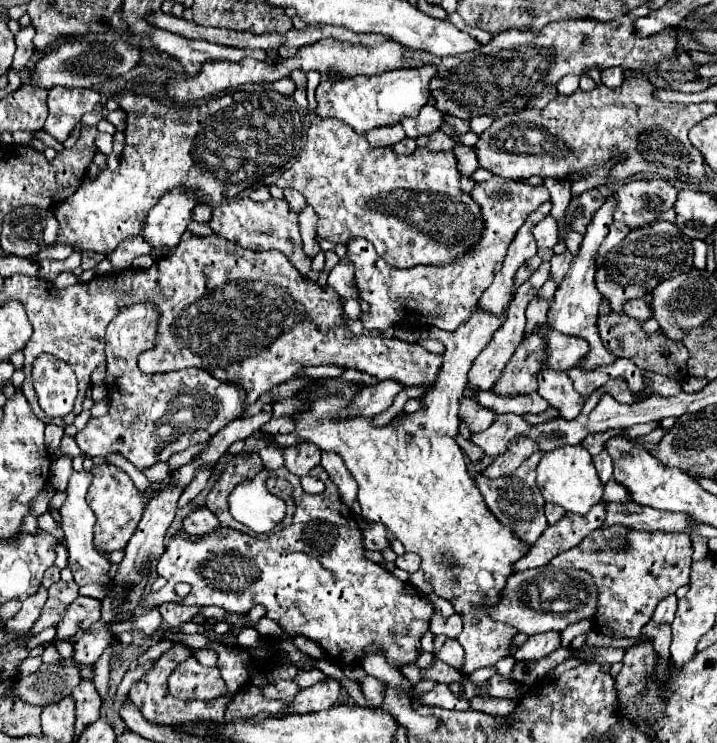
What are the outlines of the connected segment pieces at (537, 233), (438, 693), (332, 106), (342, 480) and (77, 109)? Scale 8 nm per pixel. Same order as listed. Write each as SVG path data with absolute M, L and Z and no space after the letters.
M547 214L545 220L541 220L533 228L533 236L535 236L539 248L553 248L557 244L557 222L555 222L555 218L551 214Z
M437 684L431 692L421 696L421 702L427 706L439 706L447 710L469 710L471 708L469 700L461 700L453 696L453 692L449 690L449 684Z
M421 66L391 70L379 76L355 76L353 80L323 80L315 92L315 116L339 118L353 126L359 134L379 126L399 124L401 118L417 116L417 112L429 102L429 80L433 76L433 66Z
M323 452L321 454L321 466L327 470L331 480L339 488L341 500L351 508L353 502L357 500L357 482L353 480L349 470L345 468L341 456L337 456L335 452Z
M55 86L49 90L49 116L43 130L59 142L65 142L69 132L81 122L85 112L91 112L99 102L99 94L87 88Z

